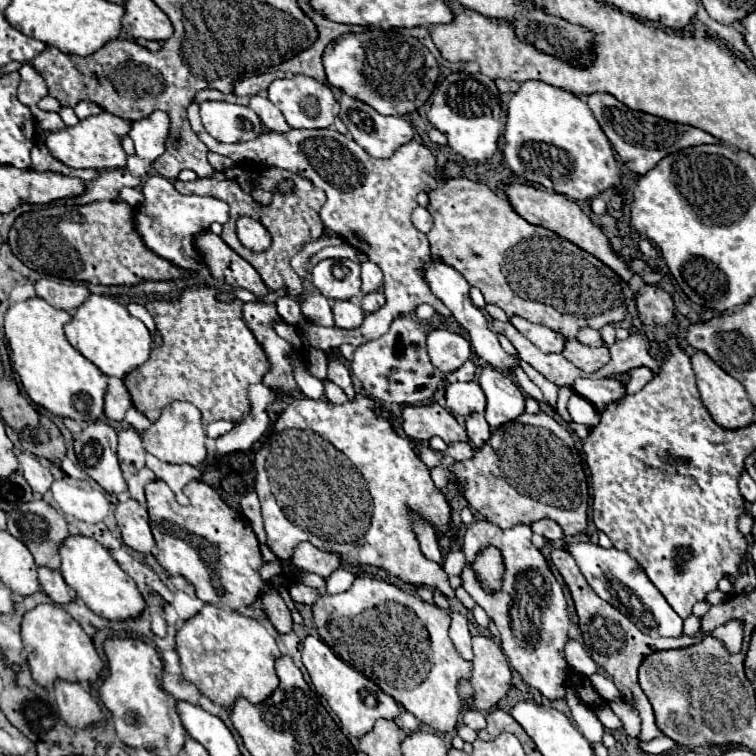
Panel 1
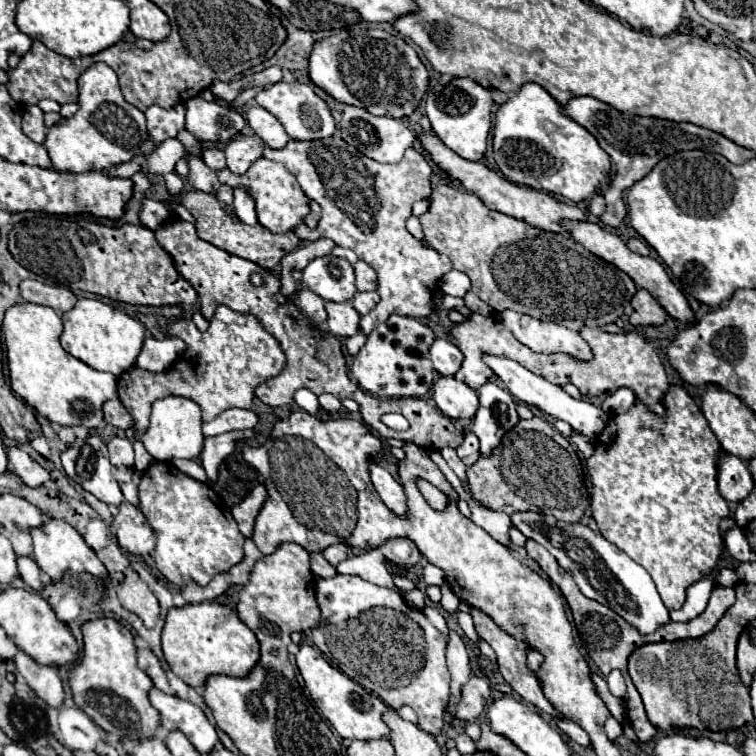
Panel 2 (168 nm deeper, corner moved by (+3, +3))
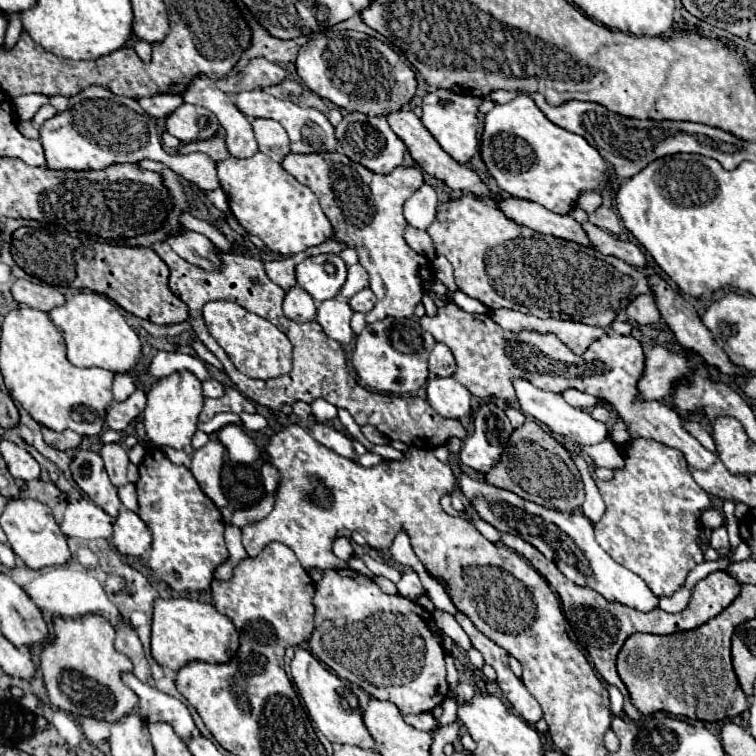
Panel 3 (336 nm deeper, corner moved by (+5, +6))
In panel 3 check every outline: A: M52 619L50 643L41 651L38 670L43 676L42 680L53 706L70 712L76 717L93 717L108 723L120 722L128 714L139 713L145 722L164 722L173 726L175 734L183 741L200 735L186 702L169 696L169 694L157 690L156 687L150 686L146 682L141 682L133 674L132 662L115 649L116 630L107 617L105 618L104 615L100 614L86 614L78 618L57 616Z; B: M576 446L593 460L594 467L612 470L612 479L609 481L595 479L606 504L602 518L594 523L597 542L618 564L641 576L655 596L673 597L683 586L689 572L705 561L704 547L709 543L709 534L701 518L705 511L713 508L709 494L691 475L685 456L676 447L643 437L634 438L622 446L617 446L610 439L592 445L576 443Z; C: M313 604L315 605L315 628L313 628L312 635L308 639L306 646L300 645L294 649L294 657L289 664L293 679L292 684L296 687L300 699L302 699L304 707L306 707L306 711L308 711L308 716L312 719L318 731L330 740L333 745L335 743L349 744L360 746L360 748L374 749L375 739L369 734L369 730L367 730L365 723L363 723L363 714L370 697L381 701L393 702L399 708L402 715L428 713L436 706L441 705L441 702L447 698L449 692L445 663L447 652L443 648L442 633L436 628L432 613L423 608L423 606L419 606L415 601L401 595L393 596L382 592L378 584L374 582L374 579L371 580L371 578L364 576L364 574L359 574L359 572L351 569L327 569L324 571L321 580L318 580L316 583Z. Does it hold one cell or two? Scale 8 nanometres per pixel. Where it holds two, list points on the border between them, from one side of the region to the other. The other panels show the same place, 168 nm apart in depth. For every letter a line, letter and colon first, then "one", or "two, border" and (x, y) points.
A: two, border (132, 671), (125, 672), (121, 678), (138, 698), (136, 712)
B: two, border (619, 446), (619, 455), (623, 459), (623, 464), (612, 471)
C: two, border (306, 645), (333, 672), (348, 681), (356, 683), (370, 696)

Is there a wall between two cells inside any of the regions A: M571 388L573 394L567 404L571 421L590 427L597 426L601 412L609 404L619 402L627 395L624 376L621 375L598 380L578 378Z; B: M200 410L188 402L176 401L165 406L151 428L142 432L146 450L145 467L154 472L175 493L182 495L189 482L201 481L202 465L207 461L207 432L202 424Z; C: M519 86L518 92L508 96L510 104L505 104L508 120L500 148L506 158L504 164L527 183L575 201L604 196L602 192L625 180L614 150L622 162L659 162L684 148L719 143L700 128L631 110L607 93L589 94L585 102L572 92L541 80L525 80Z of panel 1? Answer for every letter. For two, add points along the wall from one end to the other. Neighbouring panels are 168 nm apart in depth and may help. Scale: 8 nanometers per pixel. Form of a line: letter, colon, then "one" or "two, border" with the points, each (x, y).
A: two, border (573, 393), (575, 392), (587, 399), (600, 413)
B: two, border (147, 453), (149, 452), (169, 463), (189, 463), (201, 468)
C: two, border (587, 102), (589, 109), (613, 150)

